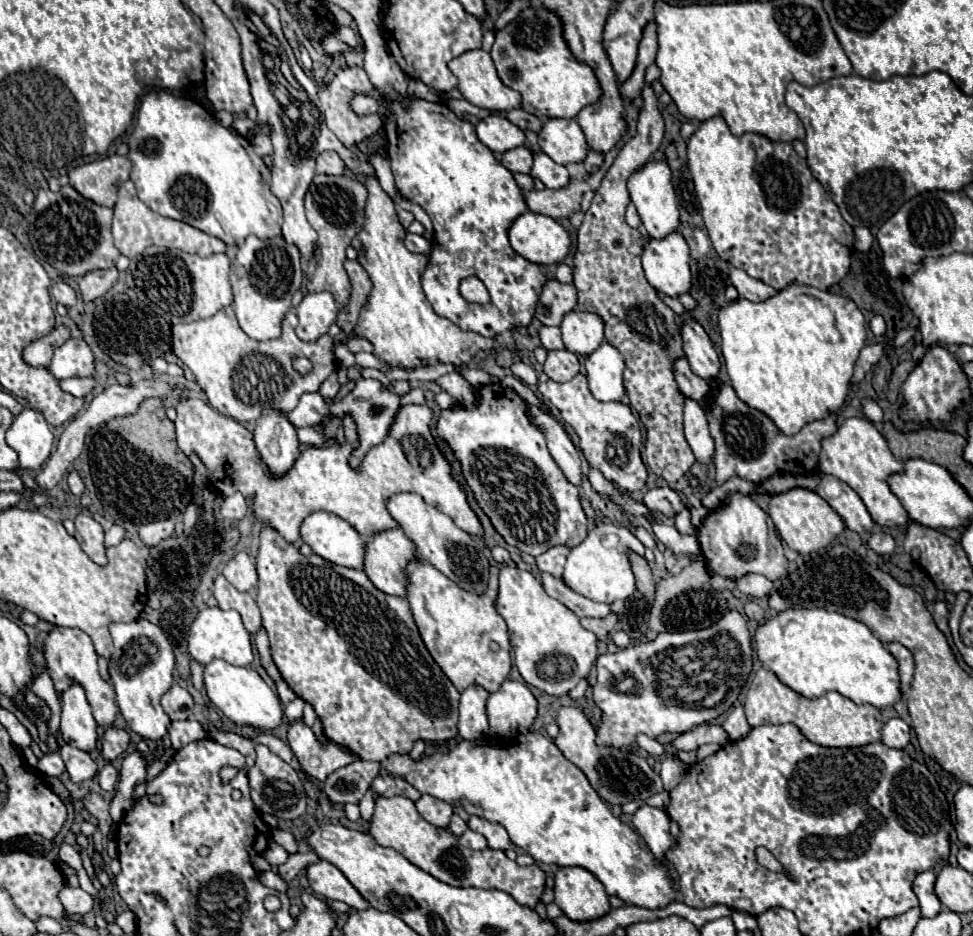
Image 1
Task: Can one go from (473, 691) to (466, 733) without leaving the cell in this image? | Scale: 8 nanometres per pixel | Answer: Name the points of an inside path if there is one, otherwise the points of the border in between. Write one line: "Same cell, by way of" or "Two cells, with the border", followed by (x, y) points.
Same cell, by way of (465, 728)

